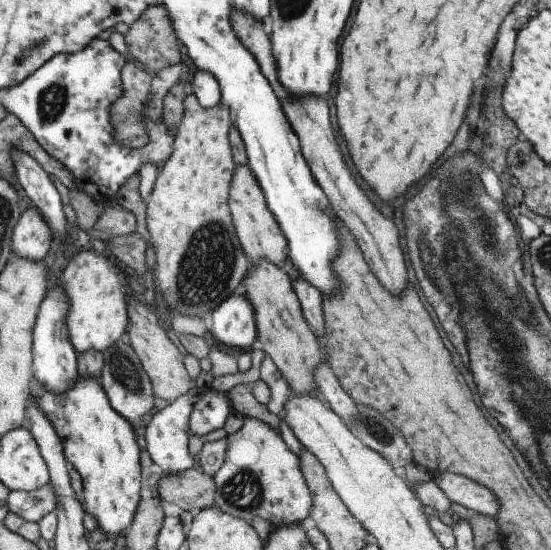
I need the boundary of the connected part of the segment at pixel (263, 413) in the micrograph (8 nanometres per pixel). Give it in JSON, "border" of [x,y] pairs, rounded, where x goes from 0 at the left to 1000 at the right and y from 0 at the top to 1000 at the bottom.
{"border":[[[443,698],[421,705],[414,715],[423,744],[446,760],[468,760],[495,784],[506,787],[508,758],[488,751],[481,736],[474,736],[459,722],[457,700]]]}

